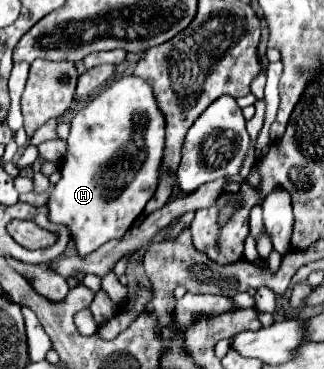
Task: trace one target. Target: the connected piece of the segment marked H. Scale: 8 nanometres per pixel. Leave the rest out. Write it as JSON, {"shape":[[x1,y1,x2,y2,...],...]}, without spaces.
{"shape":[[135,74,115,80,77,112,71,122,67,144,67,154,61,160,61,180,55,184,47,208,51,222,65,224,71,230,79,256,87,256,105,242,121,238,141,216,145,204,157,190,165,150,165,118,155,102,151,82]]}

